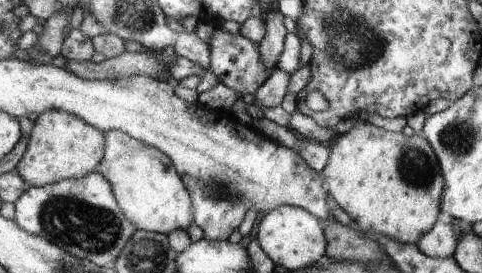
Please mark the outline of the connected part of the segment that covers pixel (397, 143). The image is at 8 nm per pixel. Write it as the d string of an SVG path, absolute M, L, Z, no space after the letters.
M362 122L349 133L336 134L330 143L330 155L327 166L322 171L325 189L334 199L334 203L357 222L357 228L376 237L389 237L403 244L415 244L433 229L439 216L439 201L445 193L445 180L438 159L433 153L429 141L421 135L407 137L392 133Z

